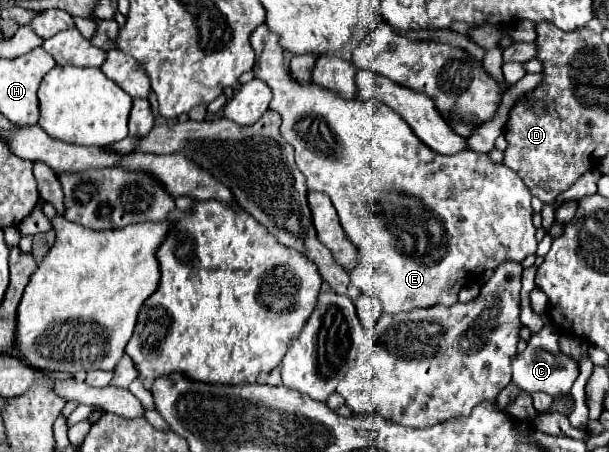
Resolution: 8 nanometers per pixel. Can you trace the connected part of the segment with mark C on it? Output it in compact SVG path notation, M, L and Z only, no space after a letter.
M545 326L537 334L531 334L531 340L527 342L527 350L519 352L511 358L513 366L513 382L527 392L549 392L551 396L557 396L561 392L569 392L579 370L577 364L569 356L563 356L557 346L557 334L551 326Z

